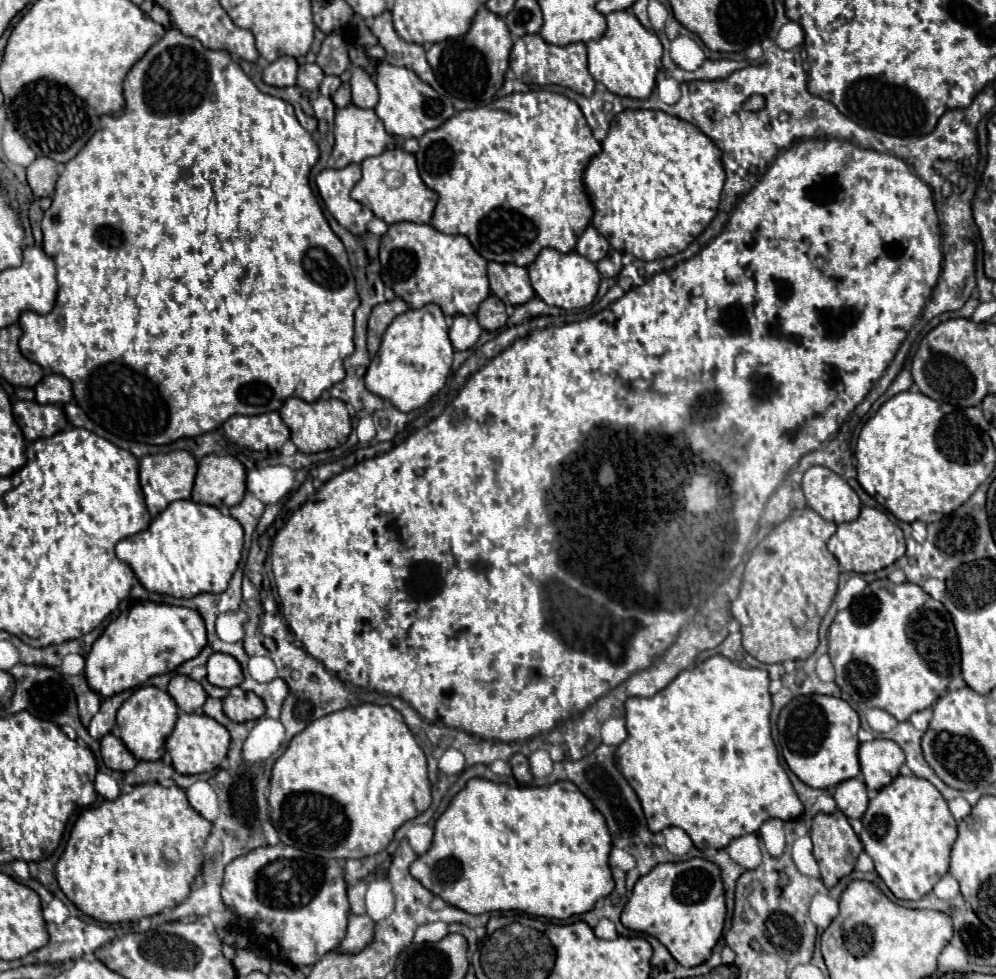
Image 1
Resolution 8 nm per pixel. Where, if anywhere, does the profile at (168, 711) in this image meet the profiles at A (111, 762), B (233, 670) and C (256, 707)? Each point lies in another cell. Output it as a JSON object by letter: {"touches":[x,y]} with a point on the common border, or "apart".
{"A":{"touches":[125,745]},"B":"apart","C":"apart"}

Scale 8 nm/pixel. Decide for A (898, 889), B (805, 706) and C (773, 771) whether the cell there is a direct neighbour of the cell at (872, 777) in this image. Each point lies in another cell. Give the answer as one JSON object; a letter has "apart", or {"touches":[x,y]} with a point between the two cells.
{"A":{"touches":[886,784]},"B":{"touches":[858,760]},"C":"apart"}

